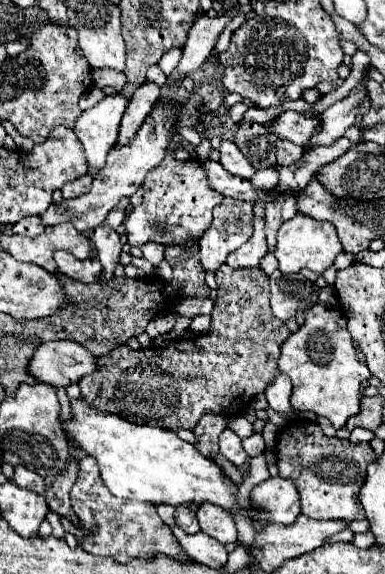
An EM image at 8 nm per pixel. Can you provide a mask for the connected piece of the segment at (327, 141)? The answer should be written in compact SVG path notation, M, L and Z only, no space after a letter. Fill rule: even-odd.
M363 81L357 89L353 89L349 93L349 97L345 97L343 101L337 101L329 109L325 109L319 115L319 131L309 139L305 149L319 147L319 145L331 145L337 139L341 139L343 133L351 125L355 125L355 115L359 111L359 103L365 97L367 97L367 89L365 89L365 81Z

